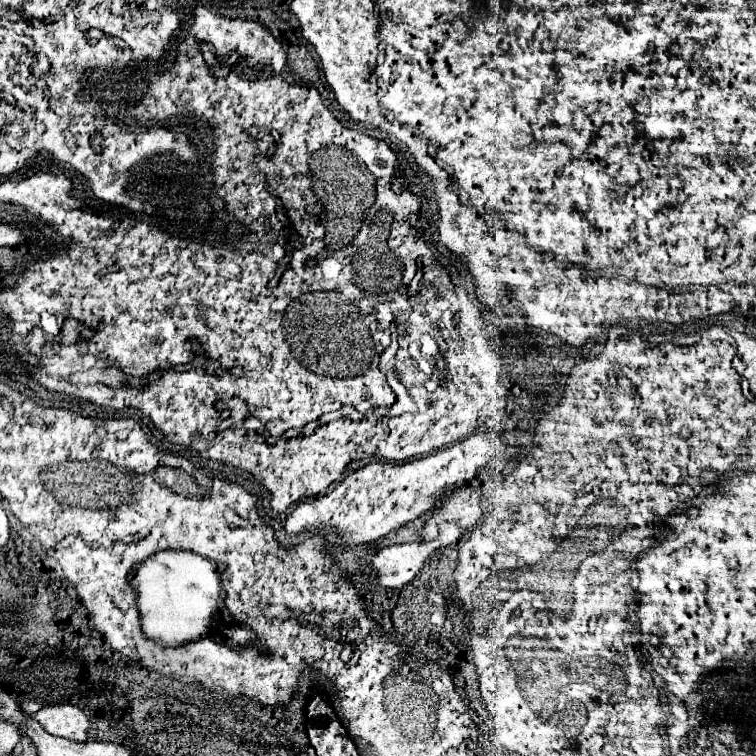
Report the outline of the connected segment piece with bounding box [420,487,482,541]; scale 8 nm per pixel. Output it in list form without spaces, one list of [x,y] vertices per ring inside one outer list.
[[[464,487],[456,489],[444,497],[444,503],[434,509],[432,517],[424,523],[420,537],[422,541],[432,541],[438,535],[438,525],[444,521],[454,521],[462,529],[474,527],[482,517],[482,499],[478,491]]]

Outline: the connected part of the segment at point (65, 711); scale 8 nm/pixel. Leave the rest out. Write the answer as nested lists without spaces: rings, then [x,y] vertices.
[[[50,705],[34,713],[32,719],[36,719],[50,735],[58,735],[74,743],[86,741],[86,731],[90,723],[86,715],[74,705]]]

